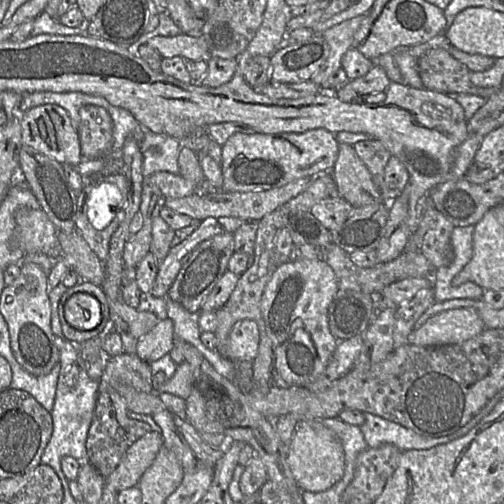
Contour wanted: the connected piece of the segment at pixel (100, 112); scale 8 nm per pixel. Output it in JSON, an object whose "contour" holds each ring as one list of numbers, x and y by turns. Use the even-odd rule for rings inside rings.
{"contour":[[100,106,81,107,79,138,84,159,104,158,110,151,113,141,113,122,109,112]]}

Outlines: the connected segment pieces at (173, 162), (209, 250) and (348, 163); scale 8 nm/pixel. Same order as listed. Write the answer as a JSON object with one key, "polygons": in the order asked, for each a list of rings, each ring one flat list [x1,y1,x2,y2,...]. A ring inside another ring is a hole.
{"polygons":[[[144,128,143,167,144,177,156,172,179,175,178,155,183,142,166,134,156,134]],[[223,233,201,242,177,273,165,297,182,305,189,312,200,309,219,279,228,271,228,262,234,254,234,234]],[[339,144,339,153,331,175,335,183,335,195,354,208,381,202,367,166,356,154,353,145]]]}

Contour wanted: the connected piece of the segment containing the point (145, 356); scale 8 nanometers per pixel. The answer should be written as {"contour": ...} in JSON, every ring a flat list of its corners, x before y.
{"contour":[[166,318,139,338,135,354,150,364,170,353,174,345,174,324,171,319]]}

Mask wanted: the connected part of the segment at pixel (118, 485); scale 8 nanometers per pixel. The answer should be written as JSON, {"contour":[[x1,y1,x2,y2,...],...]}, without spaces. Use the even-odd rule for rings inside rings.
{"contour":[[156,431,139,438,126,450,117,468,105,478,106,487,121,491,137,486,162,445,163,439]]}

